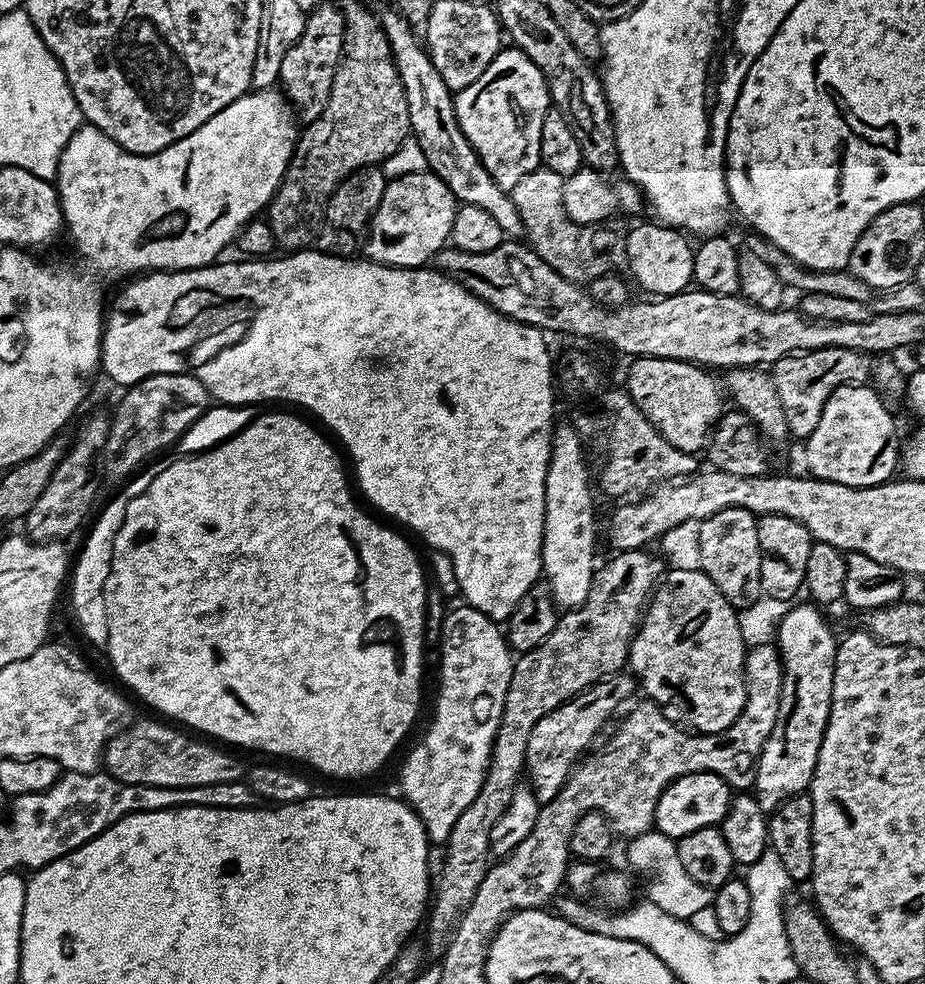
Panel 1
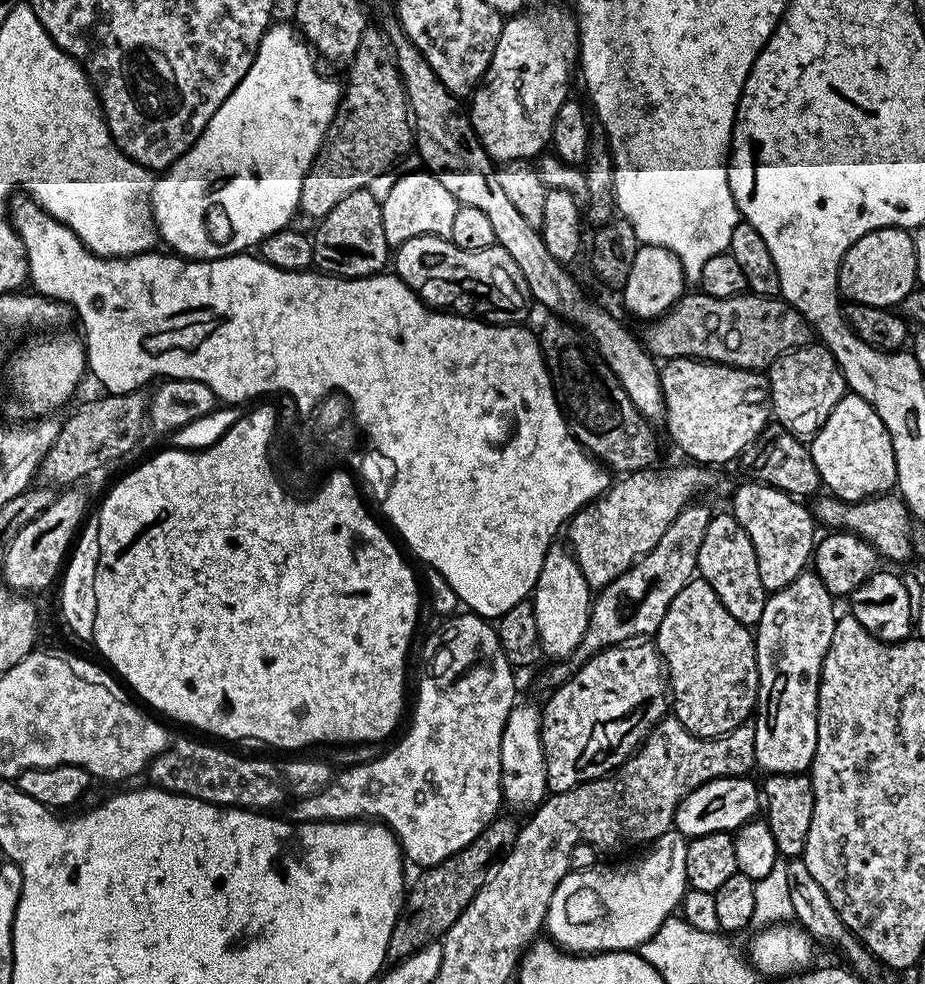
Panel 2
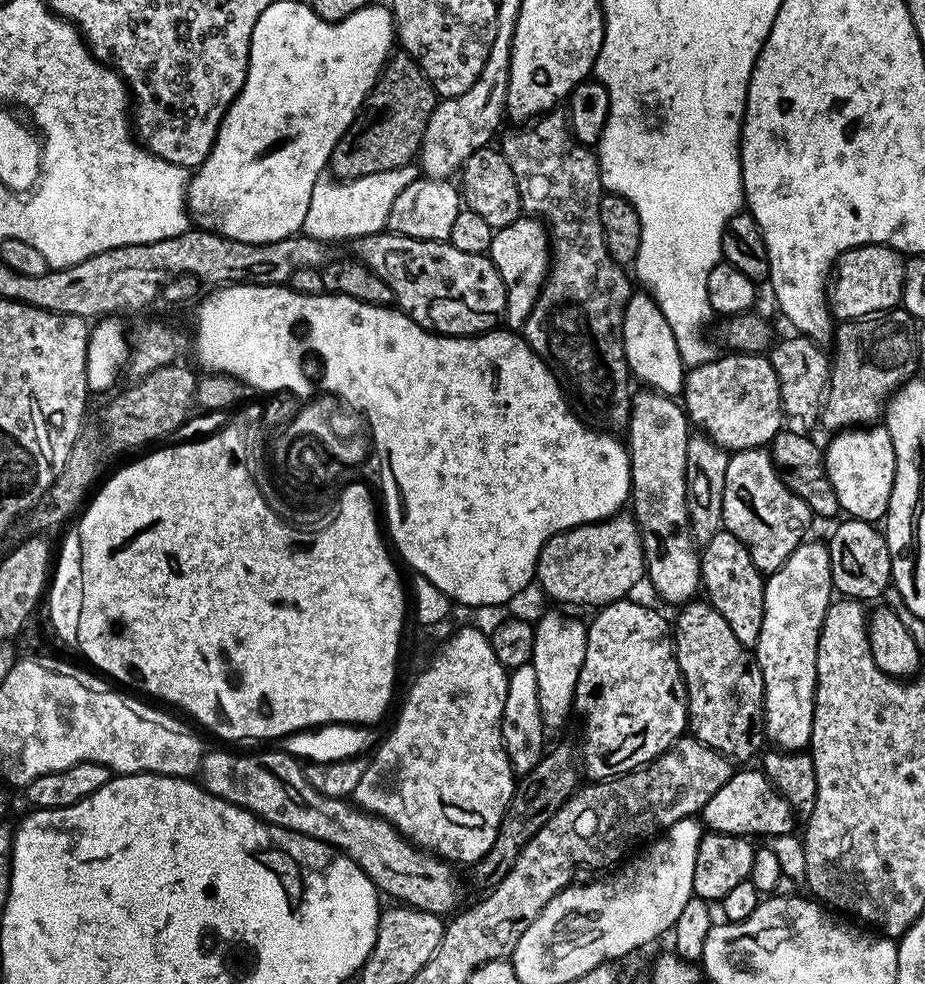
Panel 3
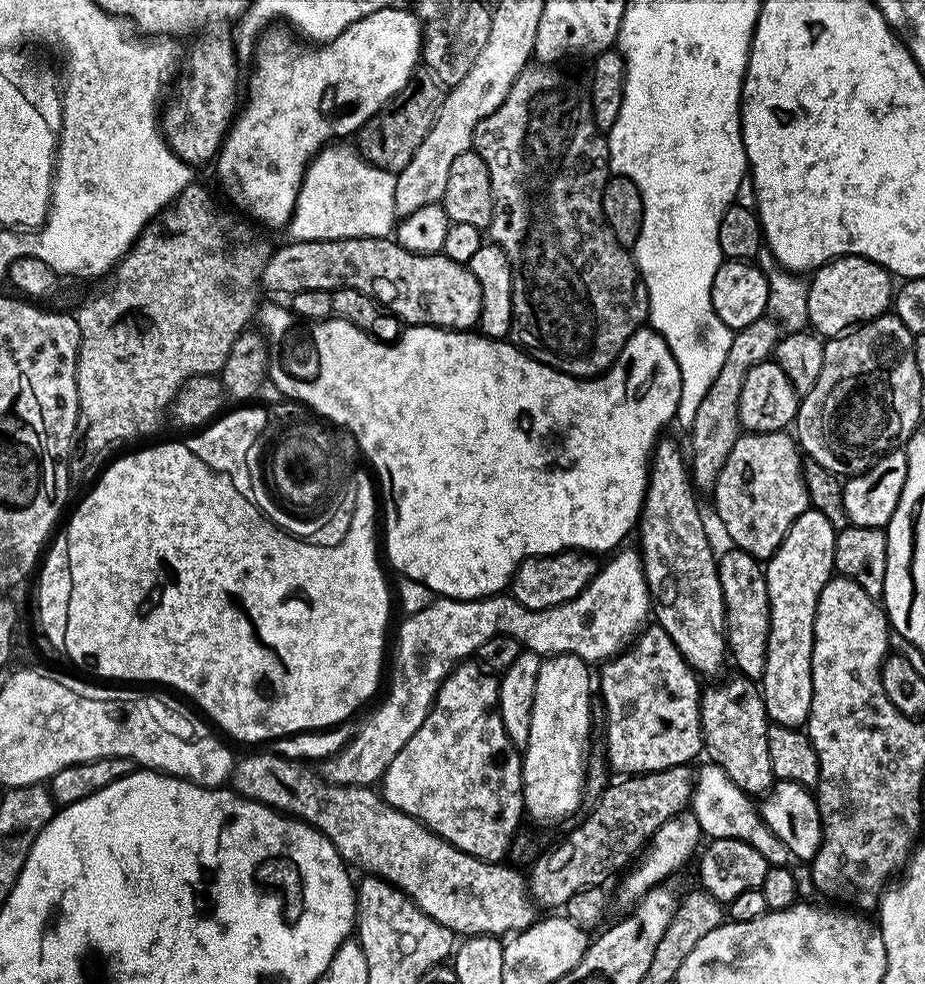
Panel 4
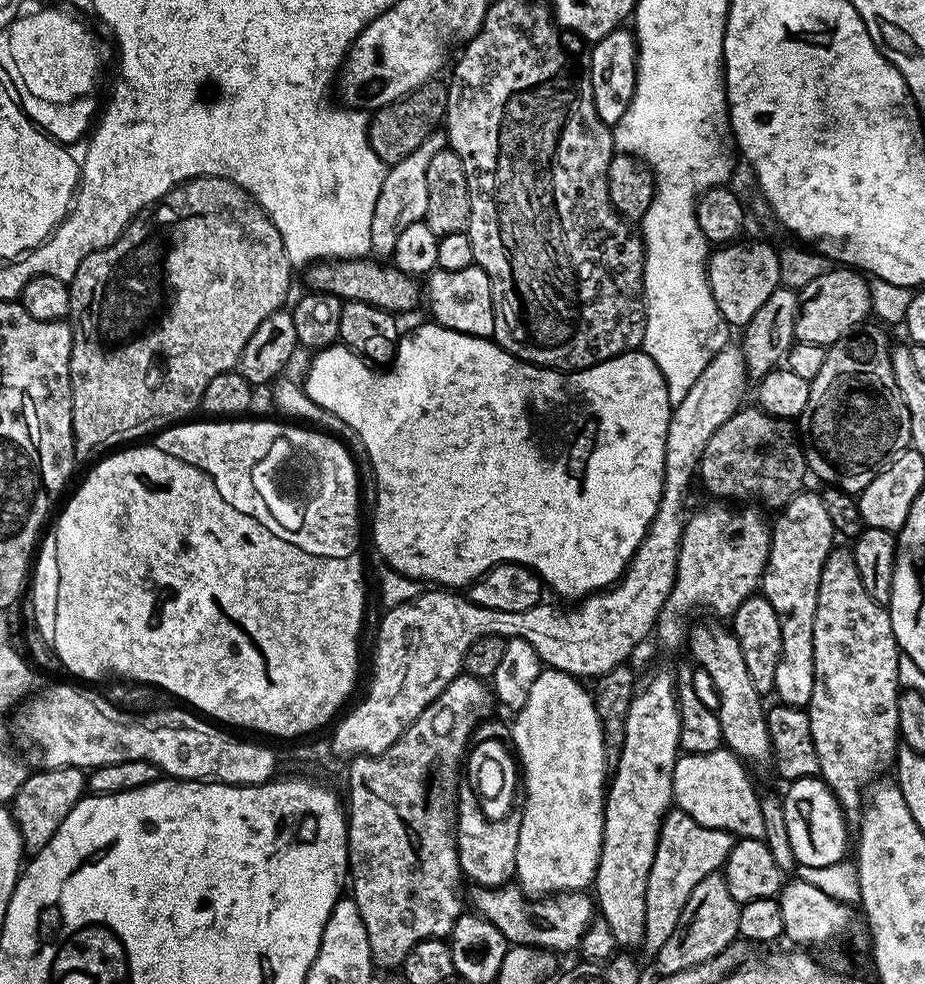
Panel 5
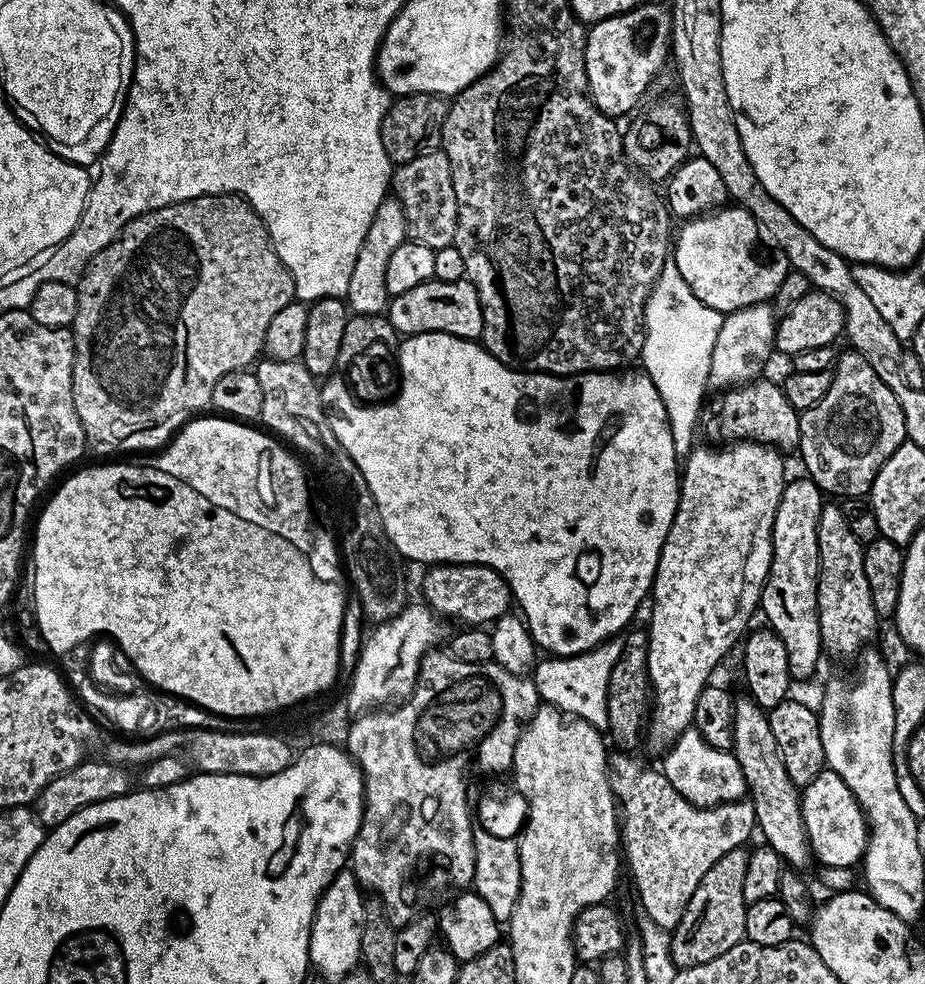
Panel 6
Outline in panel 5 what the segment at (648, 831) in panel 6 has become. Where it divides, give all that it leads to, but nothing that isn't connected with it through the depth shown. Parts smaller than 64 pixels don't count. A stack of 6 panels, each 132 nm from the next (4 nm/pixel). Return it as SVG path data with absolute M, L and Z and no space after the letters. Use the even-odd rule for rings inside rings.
M669 811L660 824L660 837L656 843L656 857L650 870L650 878L646 886L646 922L644 926L645 949L656 953L674 934L674 926L678 926L678 918L682 918L682 910L698 882L709 876L711 872L720 872L734 843L729 832L714 830L694 822L684 812Z

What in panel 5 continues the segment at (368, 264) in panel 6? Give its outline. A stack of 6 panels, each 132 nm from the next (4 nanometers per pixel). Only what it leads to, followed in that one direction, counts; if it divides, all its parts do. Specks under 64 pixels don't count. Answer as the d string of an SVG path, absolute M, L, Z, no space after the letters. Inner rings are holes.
M434 131L426 138L426 142L422 142L422 146L418 146L418 150L414 150L414 154L402 158L385 171L382 190L378 194L378 202L374 204L374 219L370 222L370 252L373 257L391 257L398 234L402 234L406 226L423 221L426 201L430 198L430 190L426 186L426 170L430 166L430 158L434 158L434 154L441 152L445 146L445 133Z

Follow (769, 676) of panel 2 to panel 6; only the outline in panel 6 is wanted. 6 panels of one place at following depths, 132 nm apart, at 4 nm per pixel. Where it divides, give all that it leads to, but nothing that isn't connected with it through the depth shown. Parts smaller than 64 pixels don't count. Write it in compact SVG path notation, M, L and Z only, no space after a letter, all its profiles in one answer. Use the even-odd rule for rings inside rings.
M789 479L784 485L784 493L778 502L778 510L772 527L772 565L768 571L768 580L760 595L762 616L766 619L767 627L782 638L786 646L786 654L790 658L790 674L793 681L808 680L816 672L820 664L822 649L820 646L820 615L816 609L816 579L820 573L818 562L818 518L826 503L819 486L812 480Z

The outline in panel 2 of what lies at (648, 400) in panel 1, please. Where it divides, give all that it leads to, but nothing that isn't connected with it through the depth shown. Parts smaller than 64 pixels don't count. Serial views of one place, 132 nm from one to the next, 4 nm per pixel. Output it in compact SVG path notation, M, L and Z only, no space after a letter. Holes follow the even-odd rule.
M678 358L667 361L660 370L660 386L664 395L663 423L668 423L672 440L685 452L689 461L701 466L716 466L725 456L732 460L748 443L759 441L760 432L770 423L768 378L763 371L711 364L708 360Z

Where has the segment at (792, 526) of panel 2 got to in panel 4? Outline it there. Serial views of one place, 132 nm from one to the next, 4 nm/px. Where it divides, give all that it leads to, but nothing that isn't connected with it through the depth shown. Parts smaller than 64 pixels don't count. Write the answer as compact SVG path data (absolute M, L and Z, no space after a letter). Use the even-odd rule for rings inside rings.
M745 431L734 442L734 450L730 450L726 466L722 466L718 474L714 495L716 495L716 516L720 519L725 534L732 539L731 543L756 560L767 562L776 553L778 546L782 546L790 526L794 526L796 519L810 508L808 491L804 485L802 449L795 435L787 431Z

